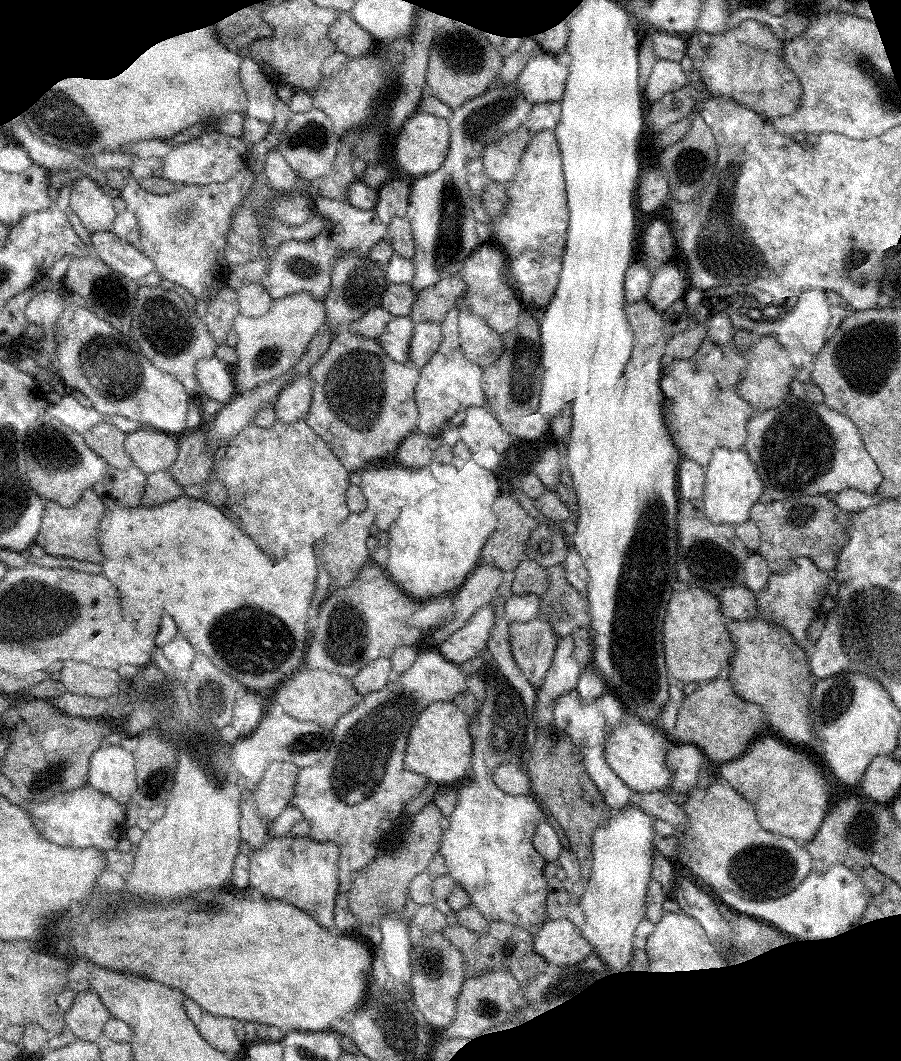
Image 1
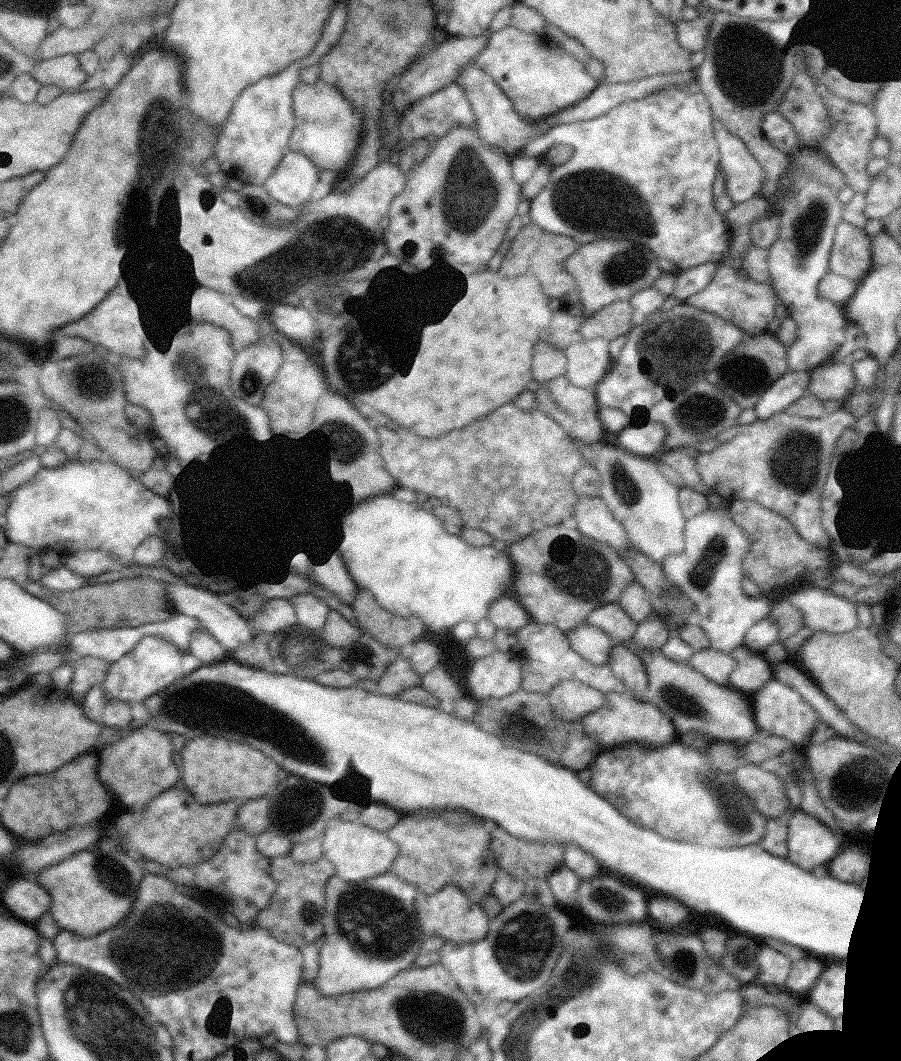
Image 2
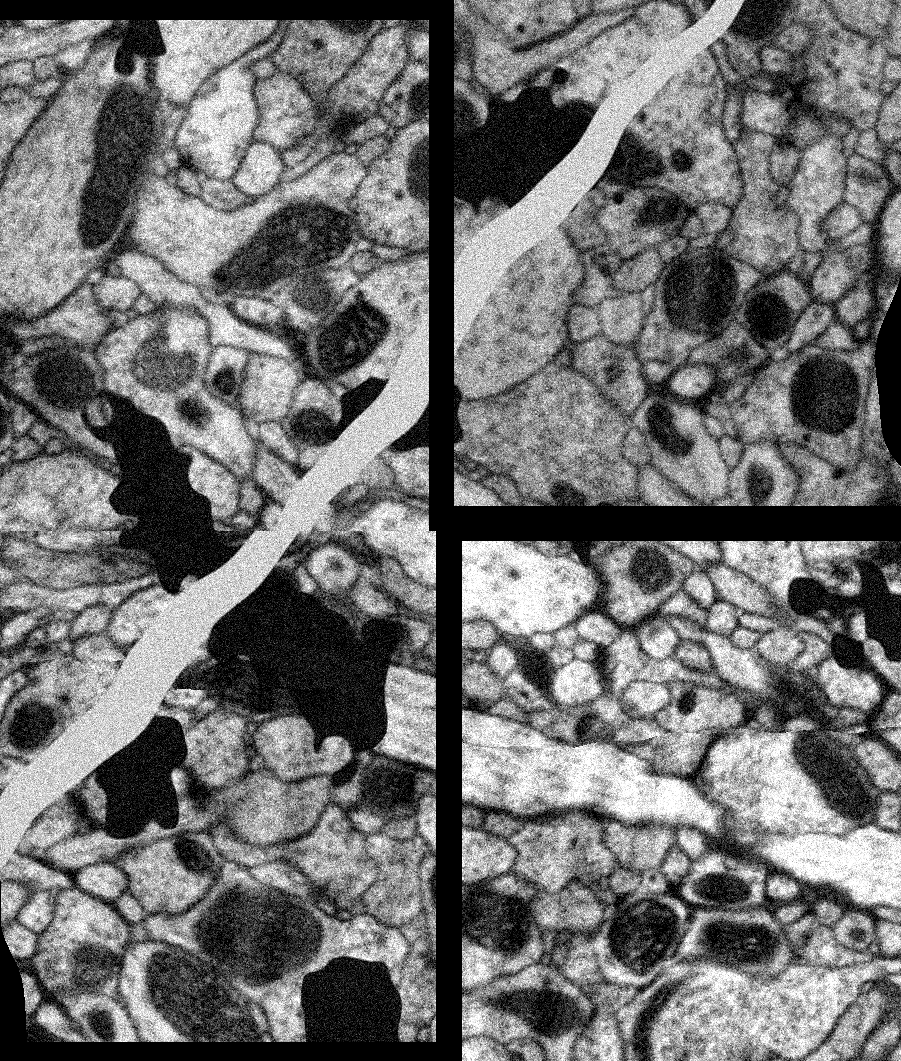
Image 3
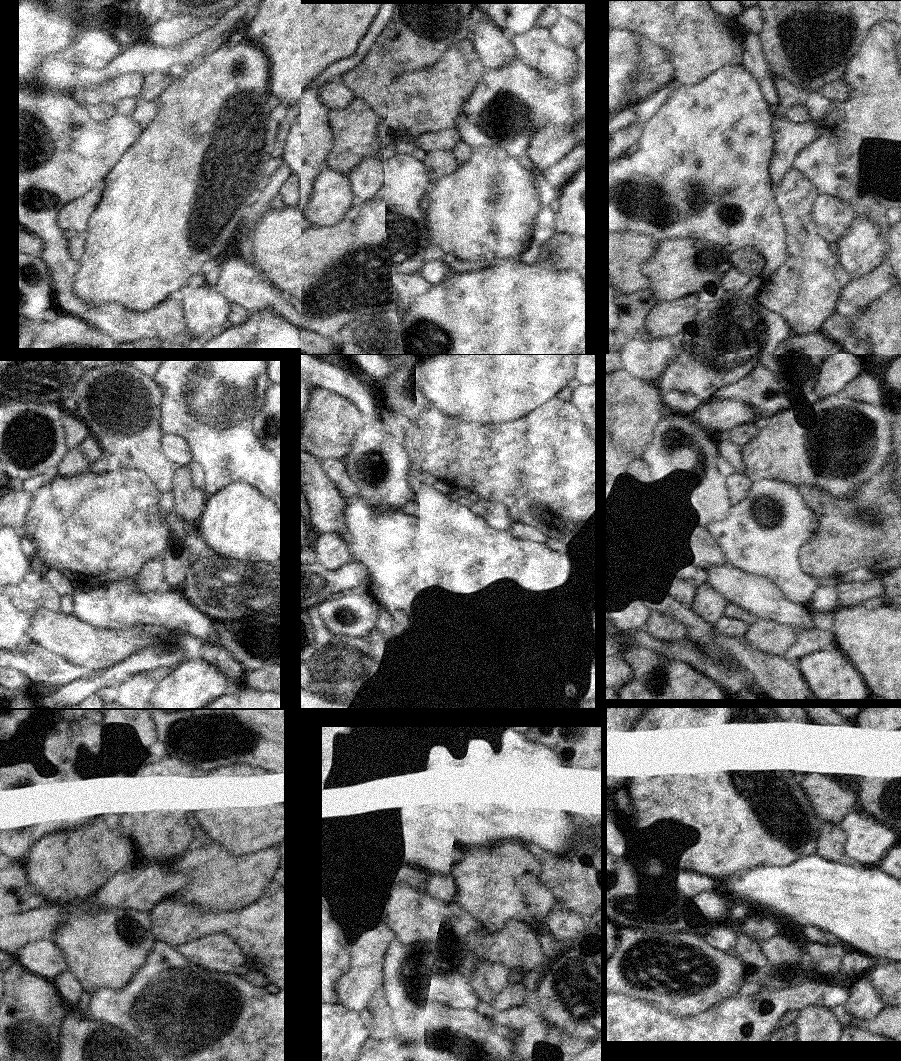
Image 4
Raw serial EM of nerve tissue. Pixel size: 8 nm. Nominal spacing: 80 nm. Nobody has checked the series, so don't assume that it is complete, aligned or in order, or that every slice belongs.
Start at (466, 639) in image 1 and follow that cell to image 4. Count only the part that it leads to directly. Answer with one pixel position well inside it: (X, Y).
(334, 552)

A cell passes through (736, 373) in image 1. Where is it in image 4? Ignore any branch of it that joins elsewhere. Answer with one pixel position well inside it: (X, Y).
(502, 882)

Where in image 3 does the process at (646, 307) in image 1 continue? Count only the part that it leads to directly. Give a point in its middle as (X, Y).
(641, 848)

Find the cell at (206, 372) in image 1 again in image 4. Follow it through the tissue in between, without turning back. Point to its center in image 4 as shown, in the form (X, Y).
(717, 414)

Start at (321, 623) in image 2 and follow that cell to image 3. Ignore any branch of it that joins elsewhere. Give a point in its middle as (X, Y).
(335, 569)

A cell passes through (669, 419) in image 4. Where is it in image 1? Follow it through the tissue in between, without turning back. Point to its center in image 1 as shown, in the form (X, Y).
(268, 346)

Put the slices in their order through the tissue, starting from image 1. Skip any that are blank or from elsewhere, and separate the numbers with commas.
1, 2, 3, 4

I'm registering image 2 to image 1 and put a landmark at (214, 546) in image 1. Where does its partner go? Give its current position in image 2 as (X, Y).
(473, 390)

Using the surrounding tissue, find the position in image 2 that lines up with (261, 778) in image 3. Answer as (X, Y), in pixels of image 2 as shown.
(180, 794)

